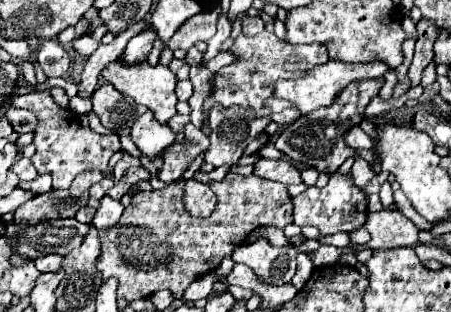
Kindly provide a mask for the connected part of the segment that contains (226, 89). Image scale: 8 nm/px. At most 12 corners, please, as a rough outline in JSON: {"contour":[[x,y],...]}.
{"contour":[[243,16],[231,50],[215,74],[215,102],[269,116],[263,102],[279,78],[329,60],[323,44],[289,44]]}

